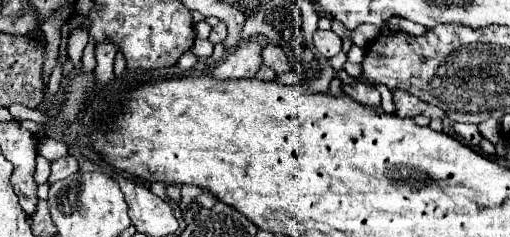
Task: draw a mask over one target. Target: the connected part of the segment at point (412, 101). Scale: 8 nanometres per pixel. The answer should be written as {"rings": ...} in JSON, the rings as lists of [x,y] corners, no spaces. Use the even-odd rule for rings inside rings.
{"rings":[[[394,90],[394,104],[396,104],[396,114],[400,118],[414,118],[418,114],[424,114],[428,118],[444,118],[444,112],[440,108],[424,104],[420,98],[404,90]]]}

